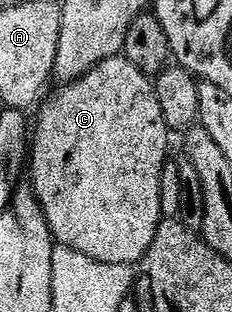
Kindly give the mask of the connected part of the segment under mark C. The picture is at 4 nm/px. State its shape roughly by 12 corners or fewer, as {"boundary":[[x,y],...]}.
{"boundary":[[99,62],[34,122],[52,237],[135,267],[162,221],[153,79]]}

